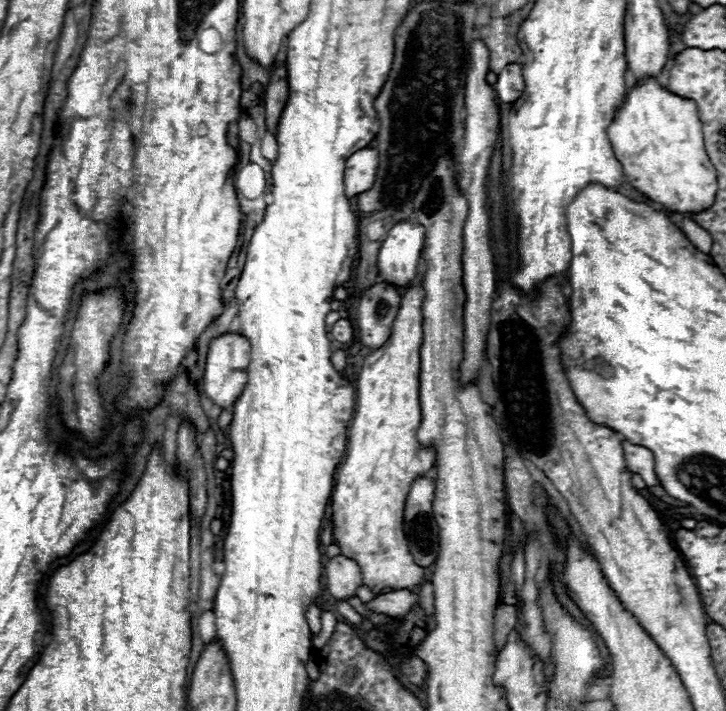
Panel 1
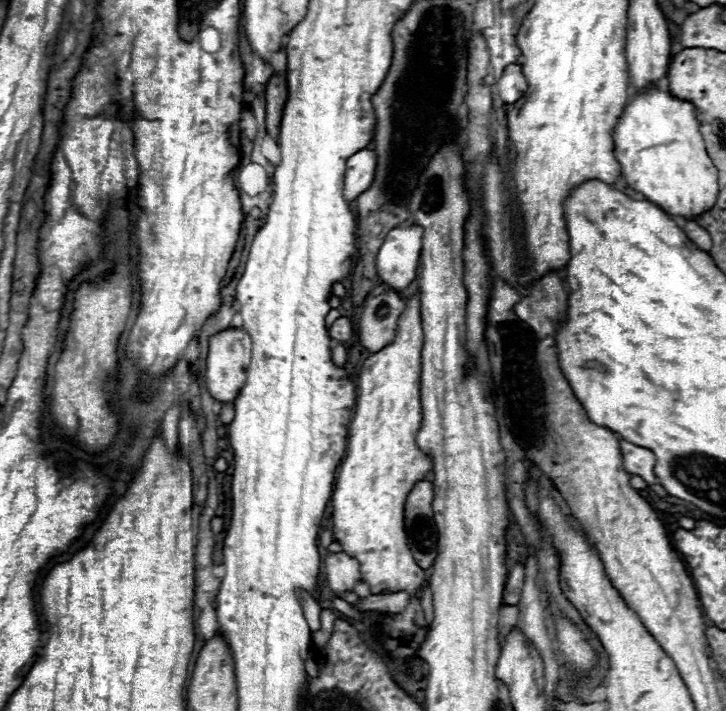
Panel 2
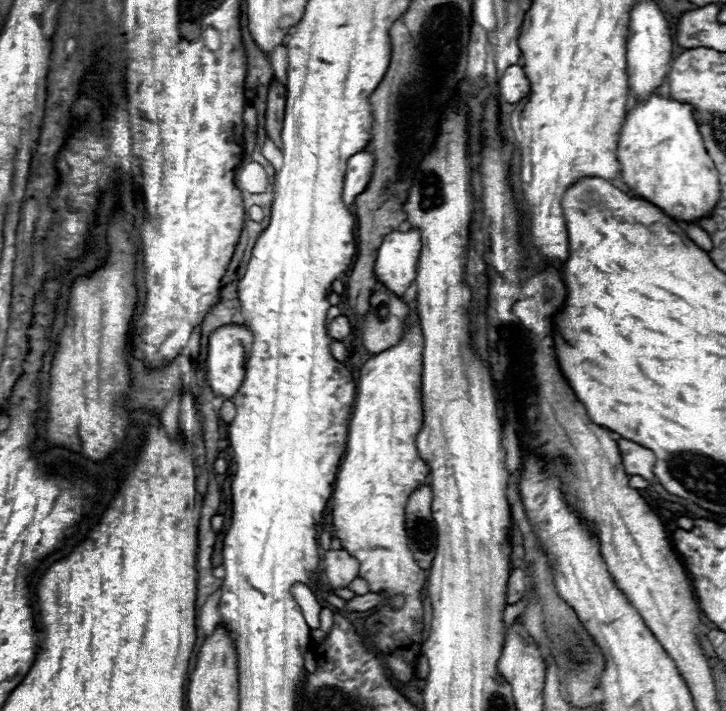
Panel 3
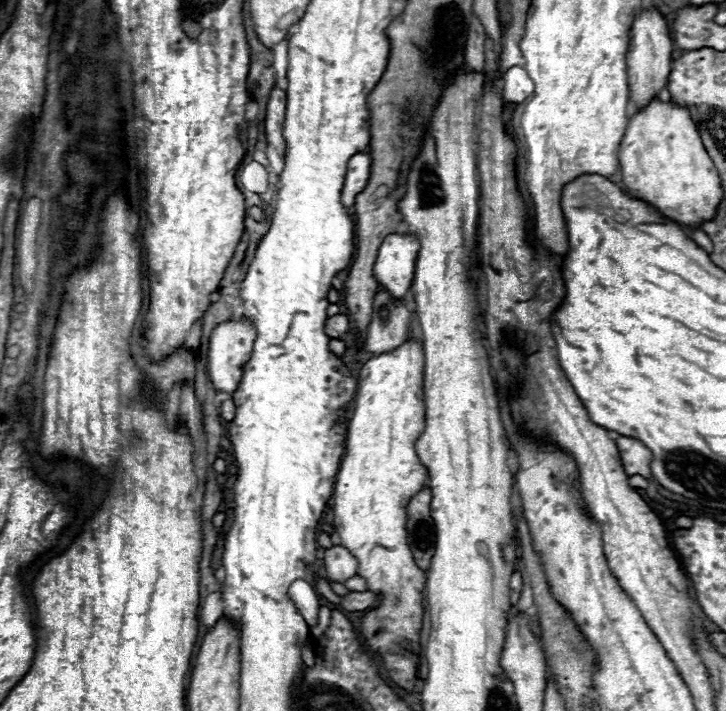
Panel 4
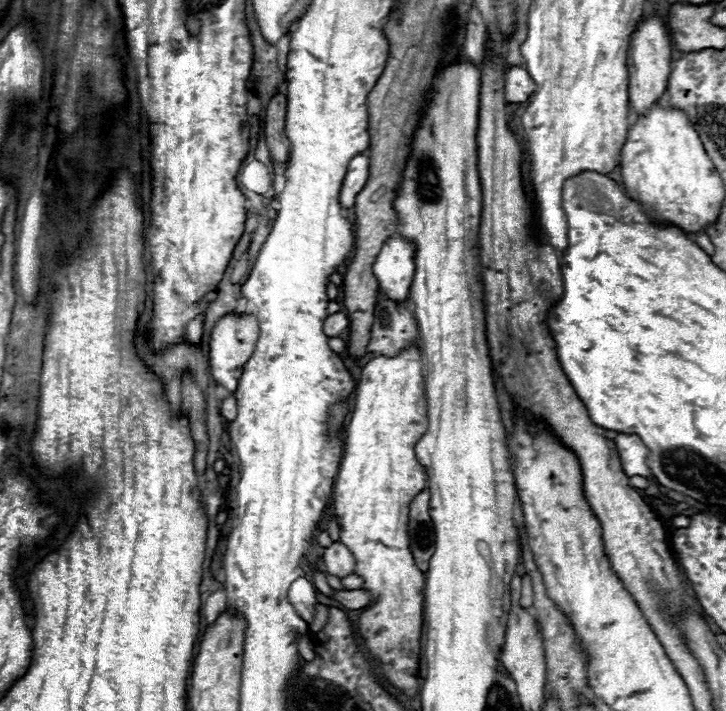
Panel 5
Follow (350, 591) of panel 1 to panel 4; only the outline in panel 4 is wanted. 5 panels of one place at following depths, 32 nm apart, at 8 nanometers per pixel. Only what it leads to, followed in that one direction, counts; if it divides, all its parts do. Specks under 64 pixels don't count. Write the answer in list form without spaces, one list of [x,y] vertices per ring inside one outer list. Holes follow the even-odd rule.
[[[342,546],[328,548],[324,552],[324,566],[326,566],[326,576],[338,584],[344,584],[352,576],[356,576],[358,570],[356,558],[350,556],[350,552]]]

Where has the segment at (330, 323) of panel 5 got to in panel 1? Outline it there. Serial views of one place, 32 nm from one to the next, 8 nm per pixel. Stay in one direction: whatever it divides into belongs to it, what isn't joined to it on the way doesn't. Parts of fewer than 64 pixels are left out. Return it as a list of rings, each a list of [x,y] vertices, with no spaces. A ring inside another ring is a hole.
[[[338,320],[338,322],[334,324],[334,328],[332,328],[332,340],[346,344],[346,342],[350,342],[352,338],[354,338],[354,328],[352,328],[352,324],[350,324],[348,320]]]

